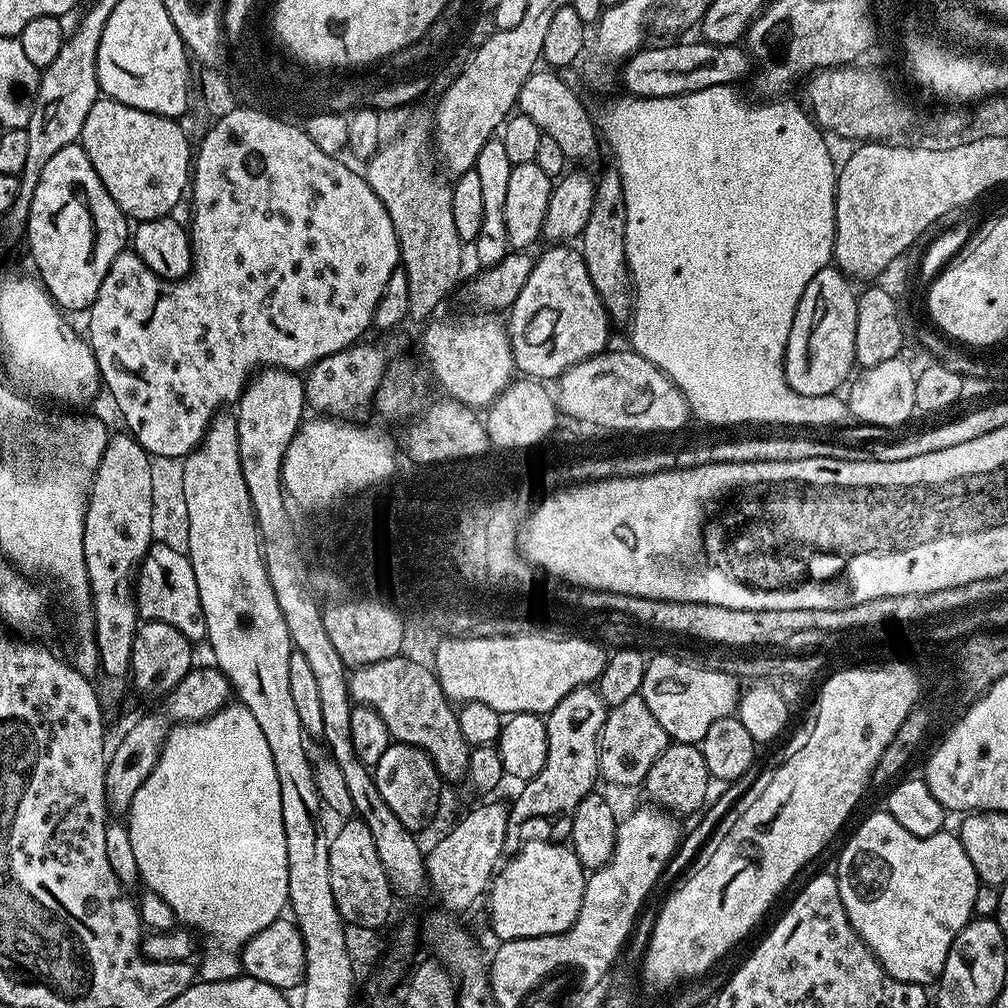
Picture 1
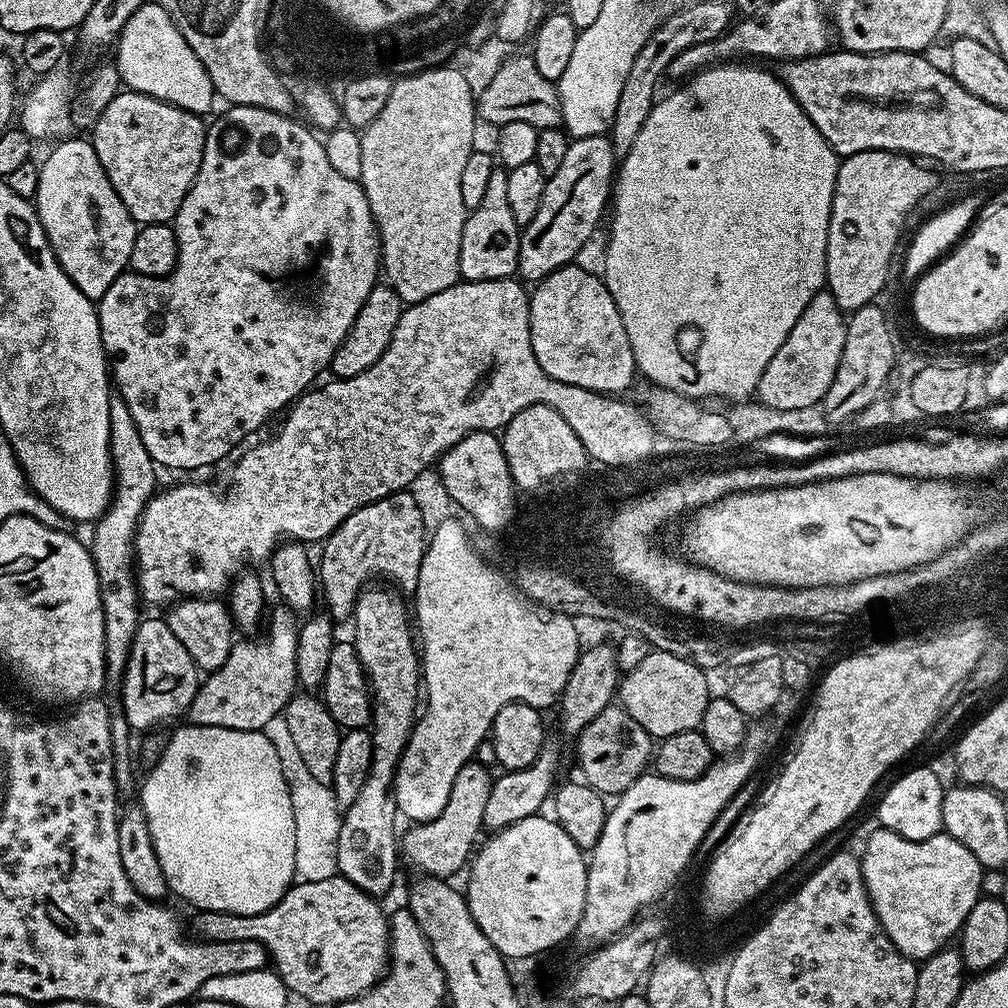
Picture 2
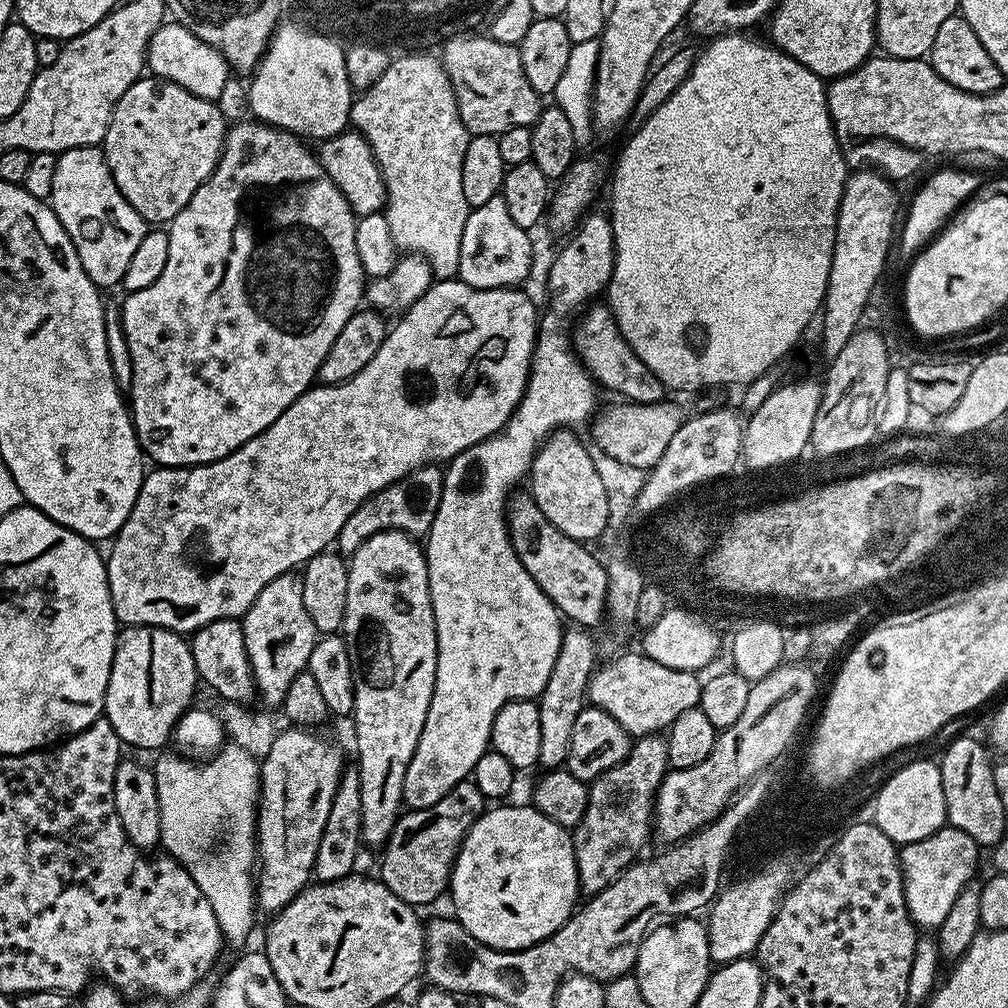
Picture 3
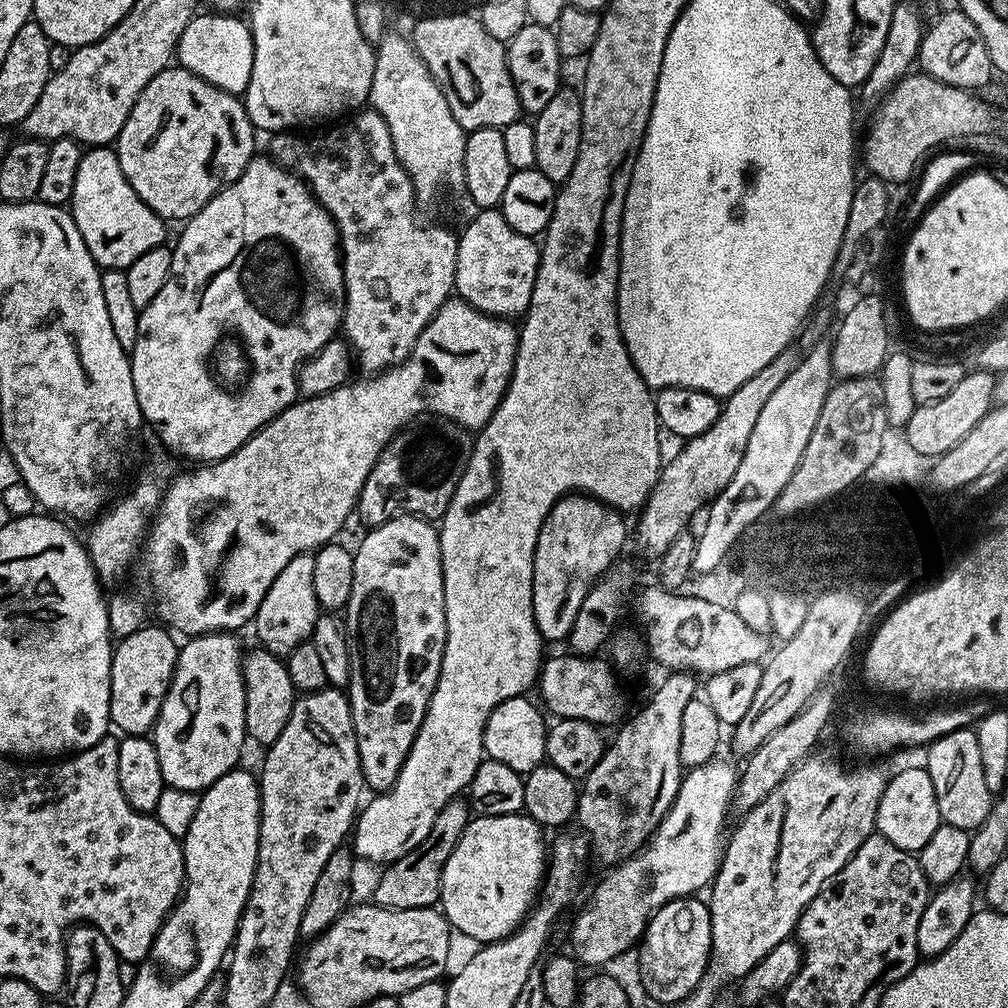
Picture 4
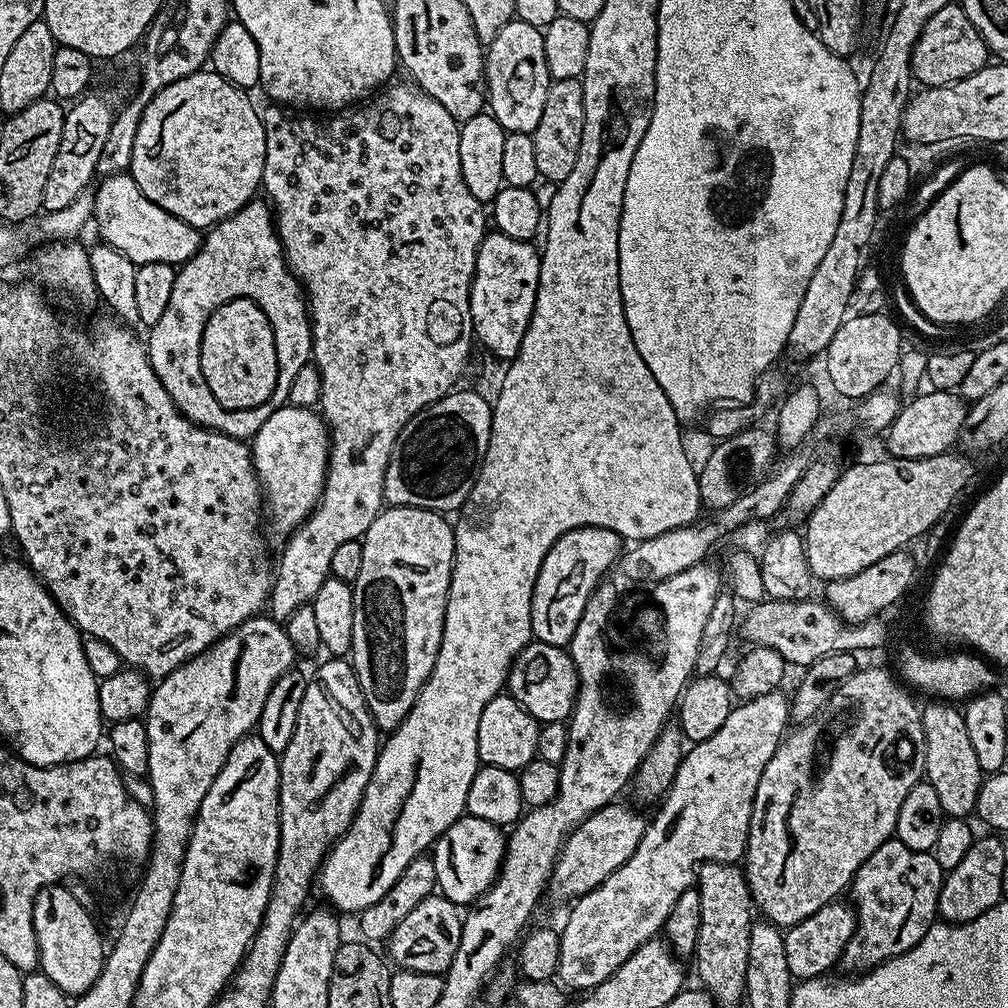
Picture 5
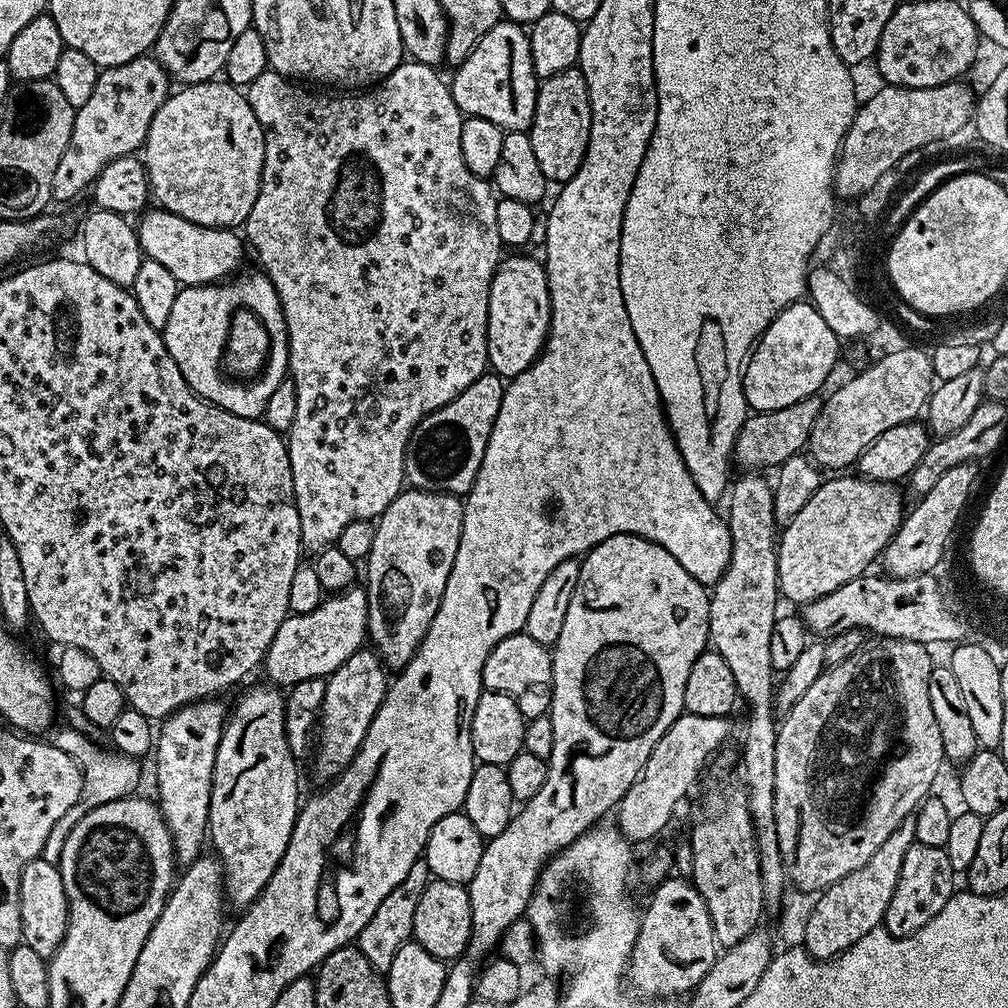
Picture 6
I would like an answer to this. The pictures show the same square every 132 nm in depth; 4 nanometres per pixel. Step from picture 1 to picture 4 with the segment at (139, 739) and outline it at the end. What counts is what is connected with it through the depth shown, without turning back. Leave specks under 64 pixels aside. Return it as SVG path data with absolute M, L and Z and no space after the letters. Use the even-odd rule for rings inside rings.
M305 554L290 558L286 566L282 566L282 574L274 578L270 590L266 590L266 598L256 611L254 629L259 643L274 655L287 657L299 644L305 643L316 629L316 620L322 609L318 598L314 598L314 555Z

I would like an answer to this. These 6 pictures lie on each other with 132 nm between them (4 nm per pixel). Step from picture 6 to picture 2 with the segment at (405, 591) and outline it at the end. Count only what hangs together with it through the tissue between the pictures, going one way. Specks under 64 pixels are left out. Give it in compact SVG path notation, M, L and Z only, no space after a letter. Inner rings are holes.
M368 586L356 598L352 608L350 625L356 646L356 653L365 673L370 677L370 692L374 697L374 724L372 733L372 768L368 772L362 790L358 790L358 798L343 809L341 830L338 831L337 870L354 886L367 892L373 898L381 898L392 888L396 880L396 856L398 860L398 832L396 836L396 820L398 809L393 795L396 768L400 764L400 756L408 745L409 735L414 727L416 712L416 691L422 688L422 660L418 655L418 644L414 639L414 628L410 623L410 608L404 605L405 597L399 591L388 588L372 588Z

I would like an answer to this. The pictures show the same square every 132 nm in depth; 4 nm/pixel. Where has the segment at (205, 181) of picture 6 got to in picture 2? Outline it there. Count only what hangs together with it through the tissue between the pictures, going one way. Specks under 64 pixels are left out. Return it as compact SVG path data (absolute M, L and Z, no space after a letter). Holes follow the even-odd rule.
M121 90L92 125L90 139L98 154L98 162L102 162L102 170L106 170L110 186L114 186L118 198L122 198L137 225L166 224L175 219L176 211L186 198L202 162L206 124L200 120L203 119L197 113L187 112L144 92Z

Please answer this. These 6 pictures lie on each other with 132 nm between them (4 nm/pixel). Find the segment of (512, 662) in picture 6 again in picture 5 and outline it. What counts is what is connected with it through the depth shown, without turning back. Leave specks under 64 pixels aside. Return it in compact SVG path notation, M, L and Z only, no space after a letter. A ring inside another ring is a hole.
M530 642L516 655L512 668L508 671L507 691L540 724L559 720L567 721L576 704L576 691L580 679L568 648L559 648L539 642Z

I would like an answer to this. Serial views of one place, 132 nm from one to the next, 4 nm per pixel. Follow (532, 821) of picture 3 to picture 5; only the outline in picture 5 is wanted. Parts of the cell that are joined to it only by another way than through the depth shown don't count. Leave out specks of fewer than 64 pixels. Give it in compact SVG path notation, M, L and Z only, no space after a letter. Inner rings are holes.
M465 814L436 839L430 855L439 895L457 906L471 906L480 899L480 895L496 880L504 861L506 836L500 832L503 831L497 825Z

